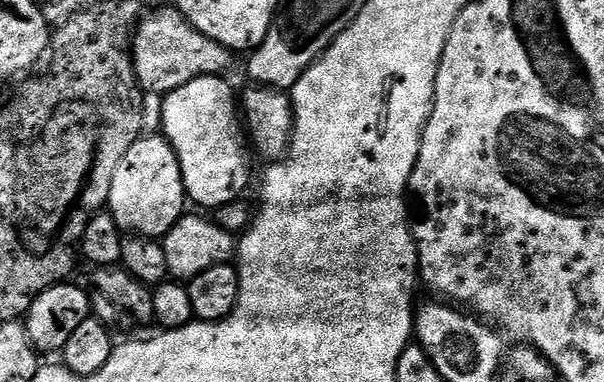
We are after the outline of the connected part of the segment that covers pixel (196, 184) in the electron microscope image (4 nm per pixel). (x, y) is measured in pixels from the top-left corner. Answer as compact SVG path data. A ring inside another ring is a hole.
M204 75L195 81L187 81L187 85L164 96L162 103L165 104L161 107L161 123L165 126L163 134L181 162L186 196L192 202L194 199L199 206L210 209L238 202L244 196L241 194L249 187L250 148L243 130L243 119L239 114L239 95L233 92L233 87L227 80L228 78L219 75Z

